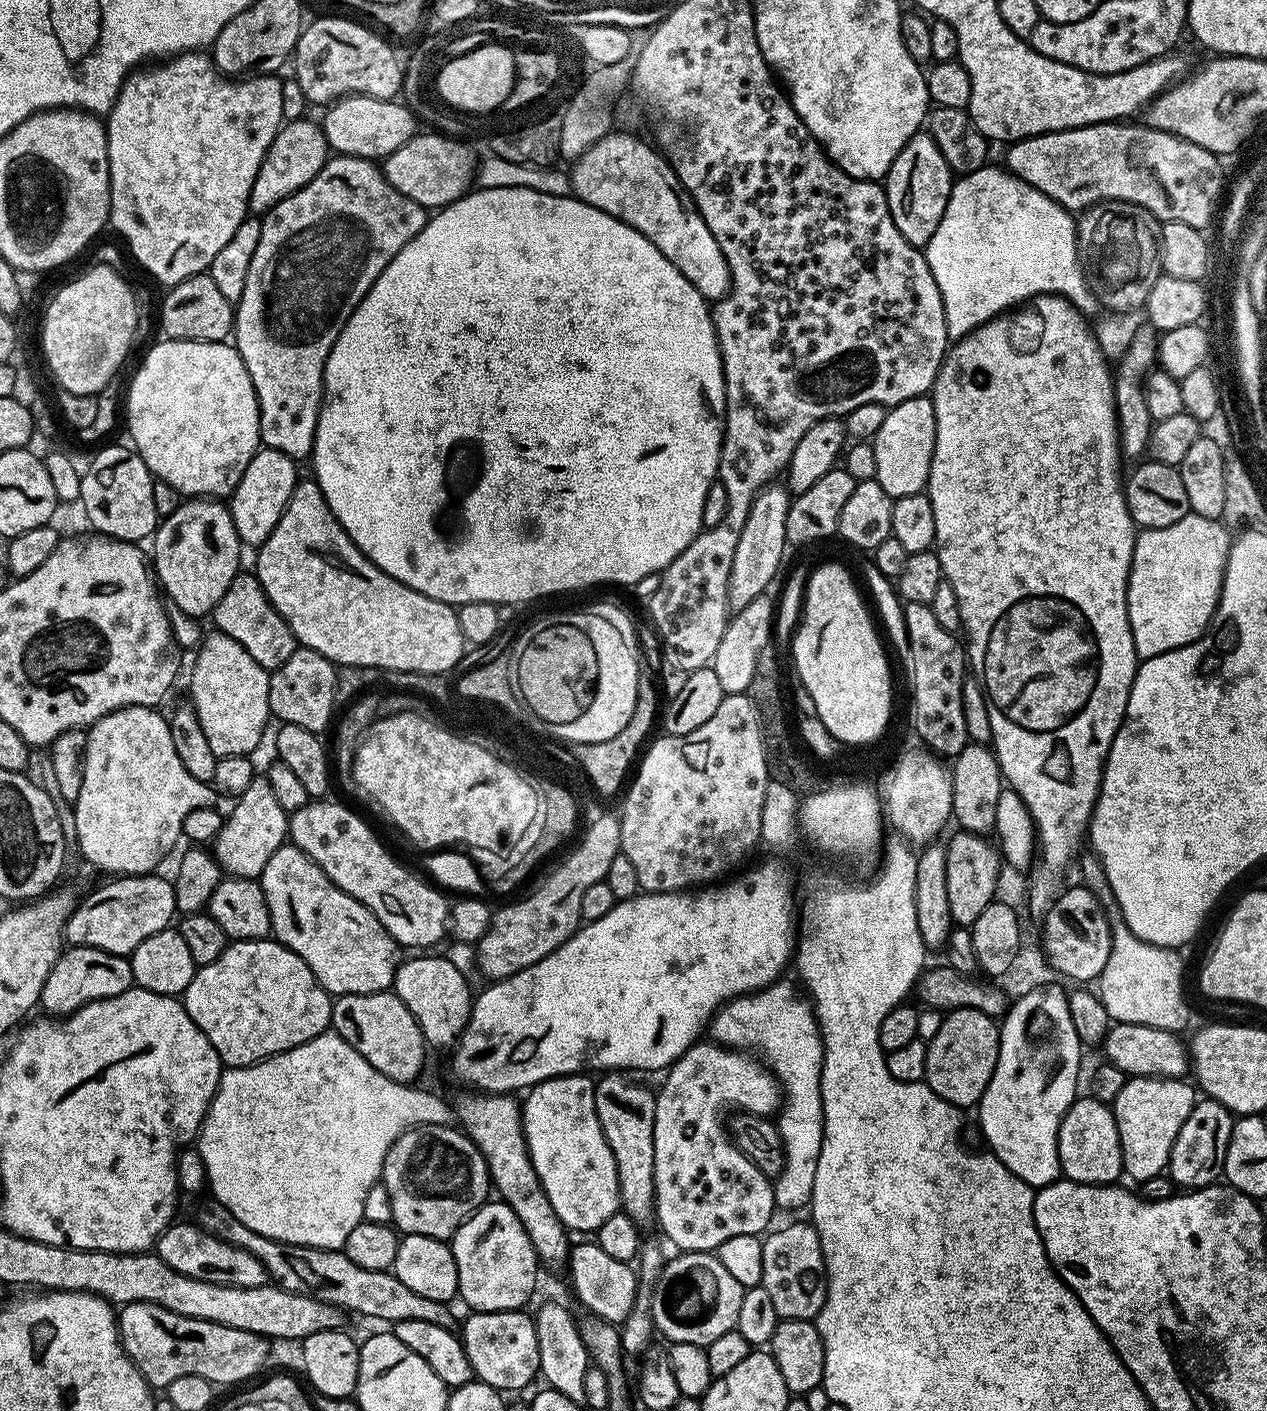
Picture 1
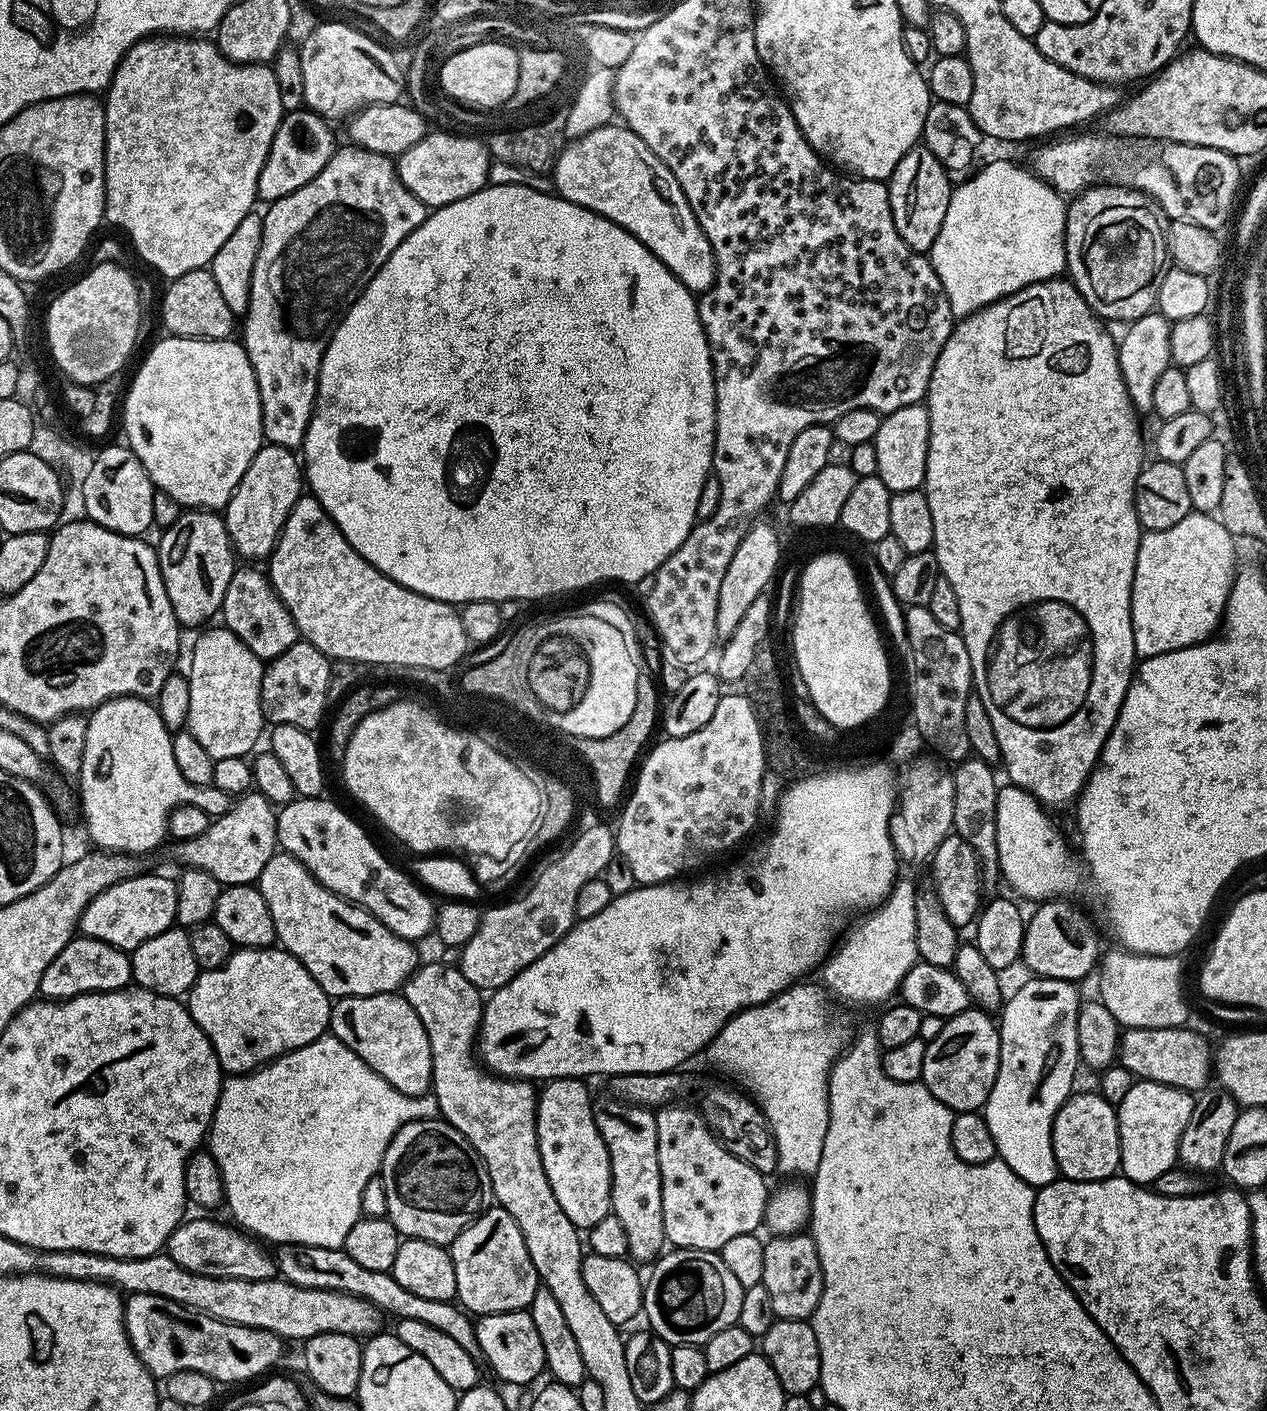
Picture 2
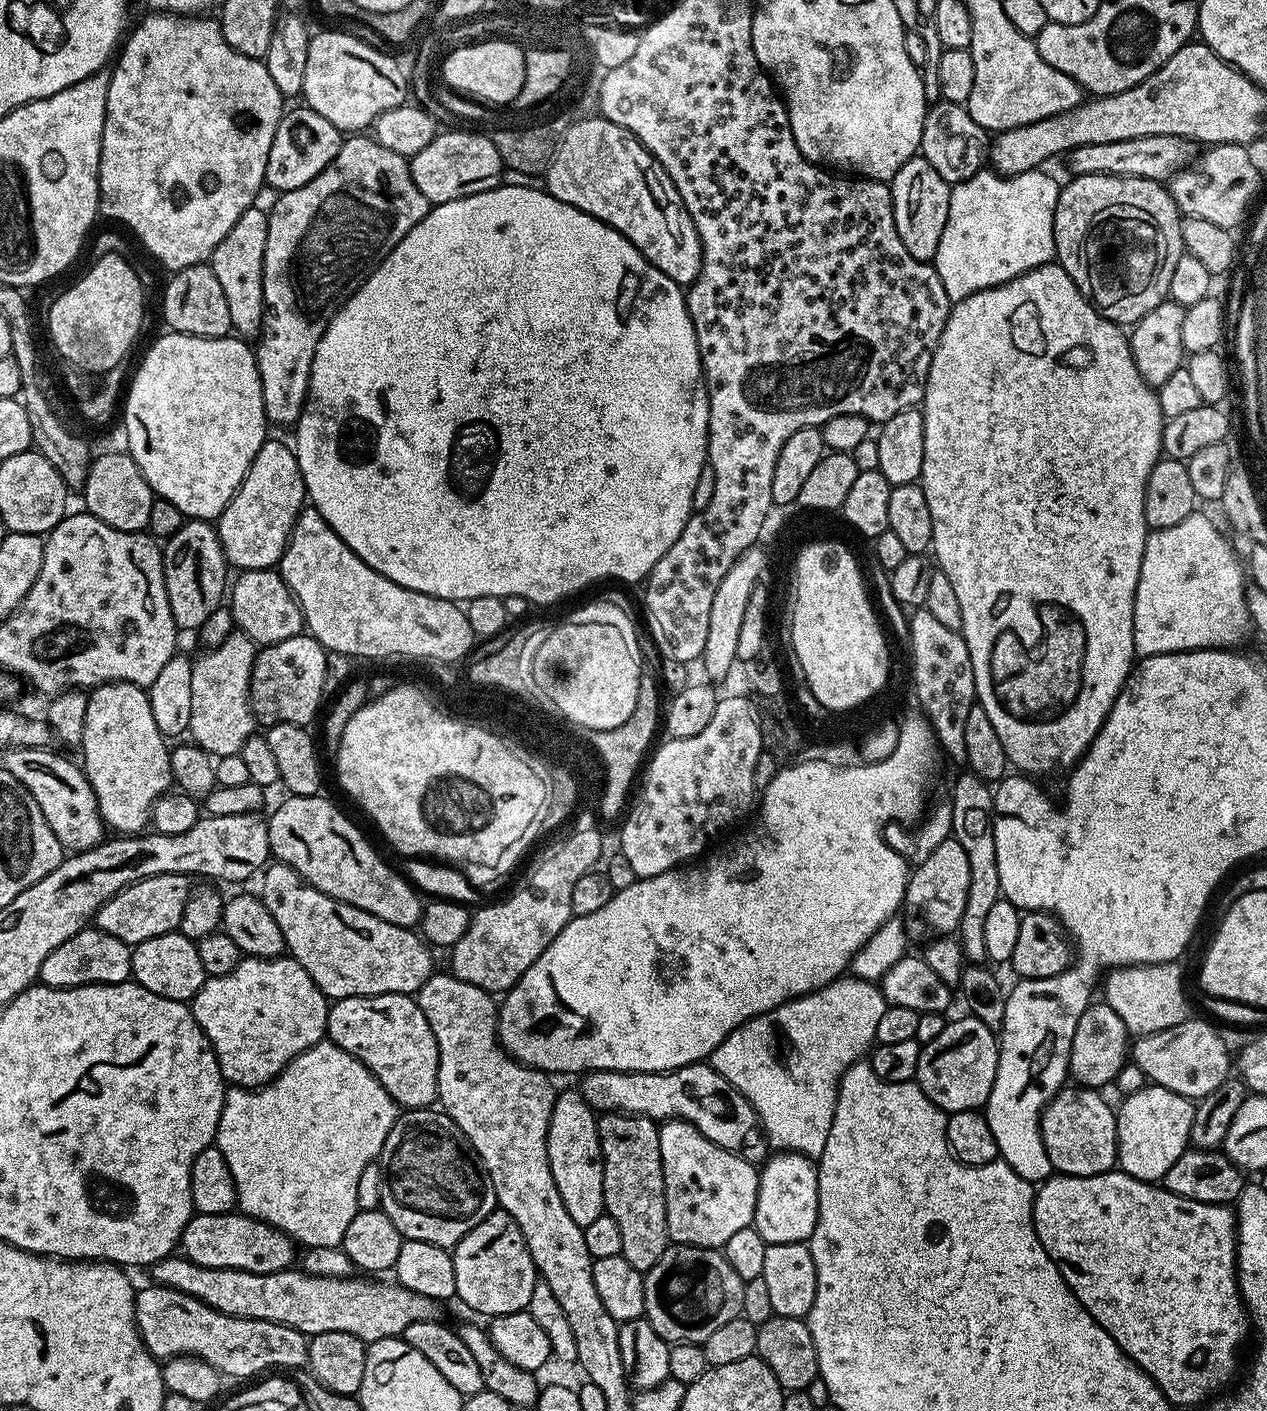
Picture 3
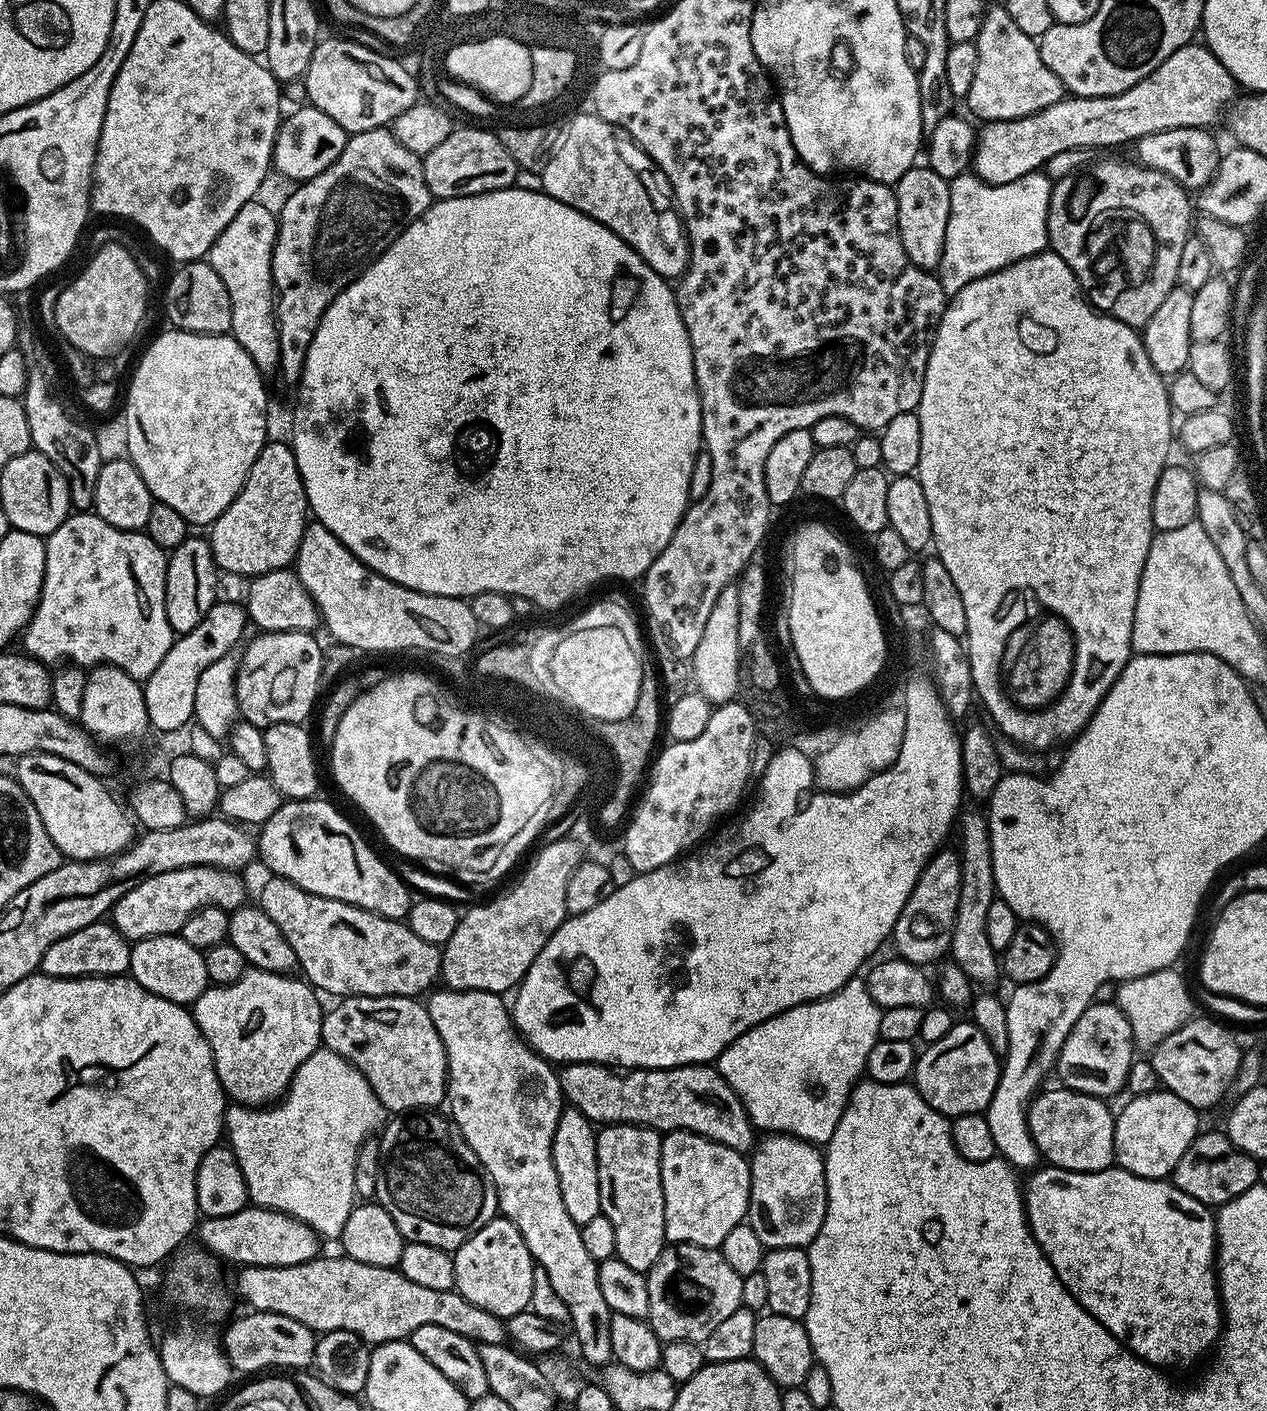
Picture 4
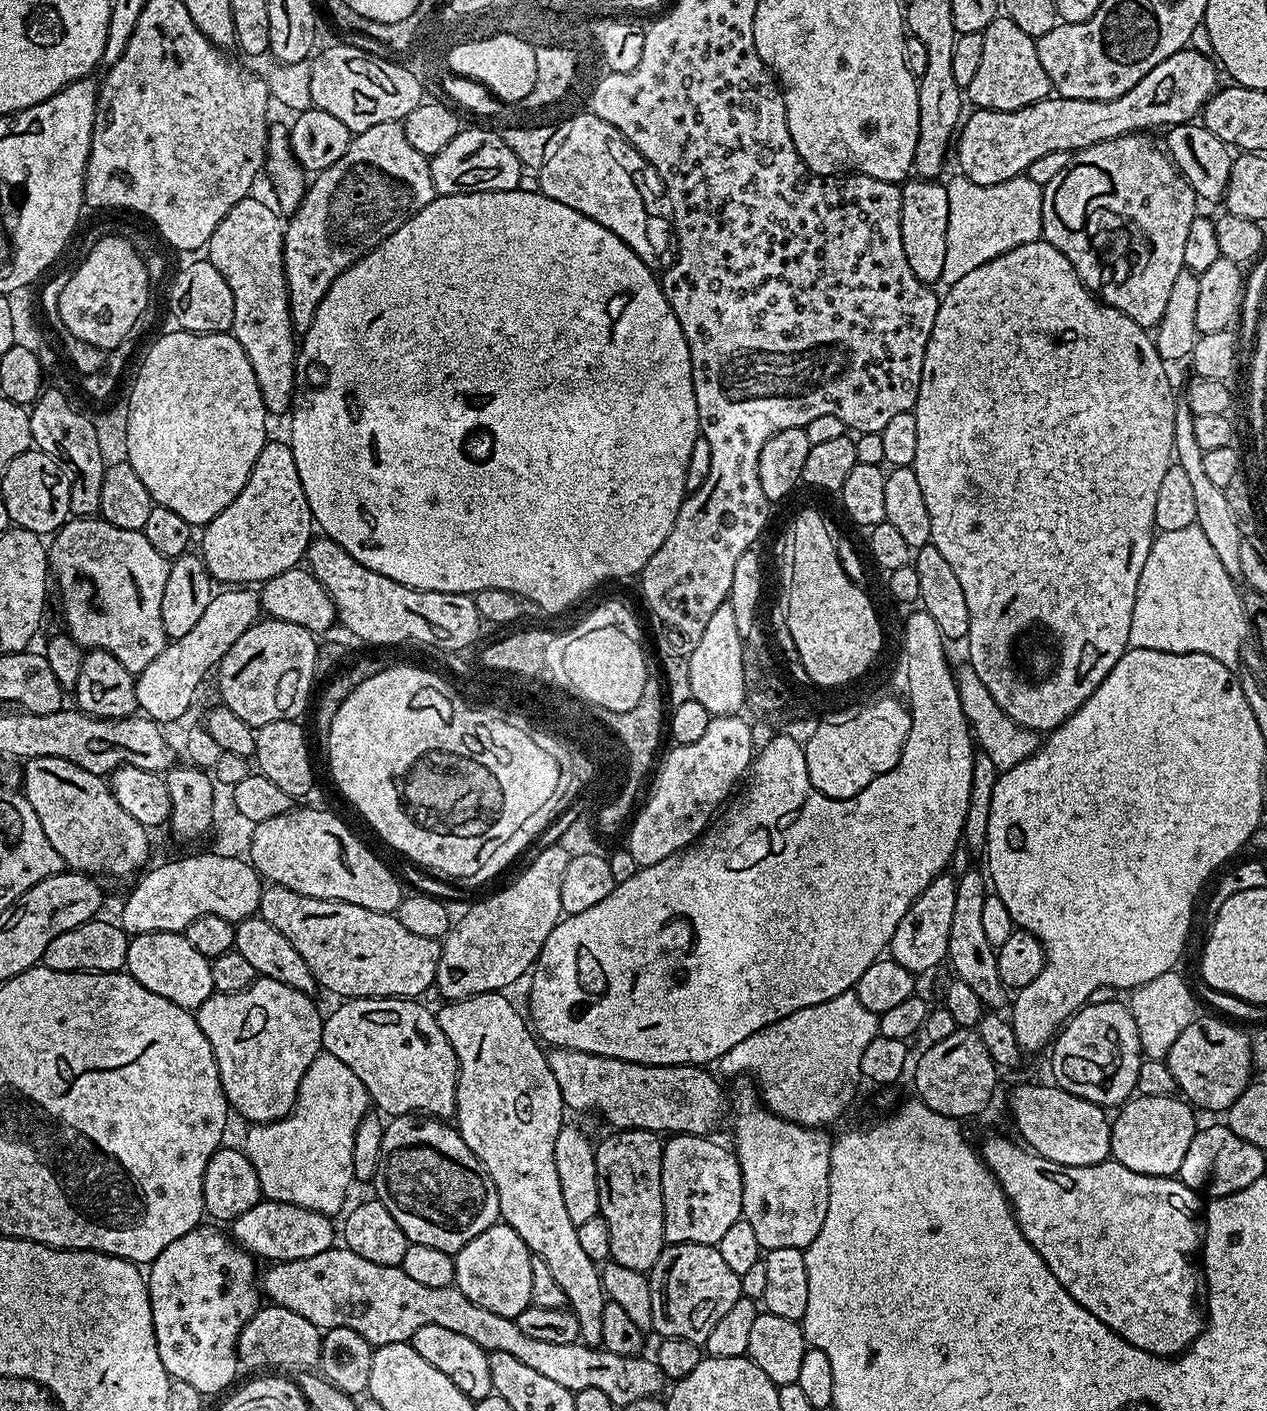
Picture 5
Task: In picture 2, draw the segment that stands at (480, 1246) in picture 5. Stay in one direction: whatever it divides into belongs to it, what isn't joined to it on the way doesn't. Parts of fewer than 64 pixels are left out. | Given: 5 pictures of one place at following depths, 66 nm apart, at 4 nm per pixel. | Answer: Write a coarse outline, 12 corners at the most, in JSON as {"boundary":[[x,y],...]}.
{"boundary":[[508,1211],[450,1245],[456,1300],[477,1317],[527,1309],[542,1287]]}

